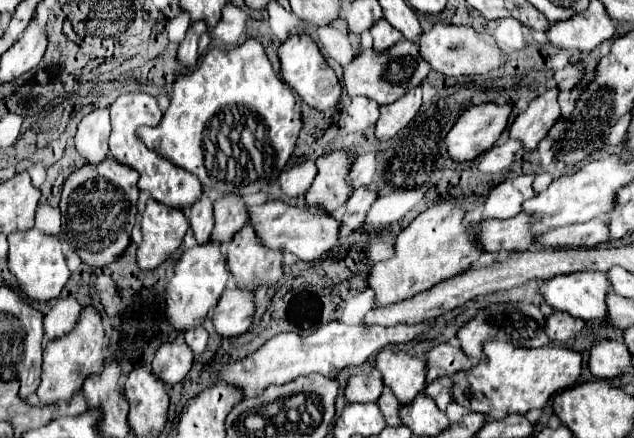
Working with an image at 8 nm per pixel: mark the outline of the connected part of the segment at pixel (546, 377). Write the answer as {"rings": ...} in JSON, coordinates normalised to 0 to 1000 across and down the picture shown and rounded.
{"rings":[[[768,781],[762,804],[768,826],[715,858],[715,909],[733,932],[784,959],[803,945],[831,945],[841,932],[856,932],[872,900],[901,886],[913,868],[920,840],[920,813],[885,790],[809,795],[797,781]]]}

